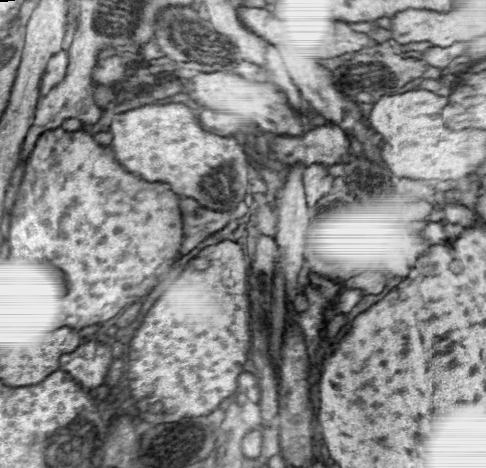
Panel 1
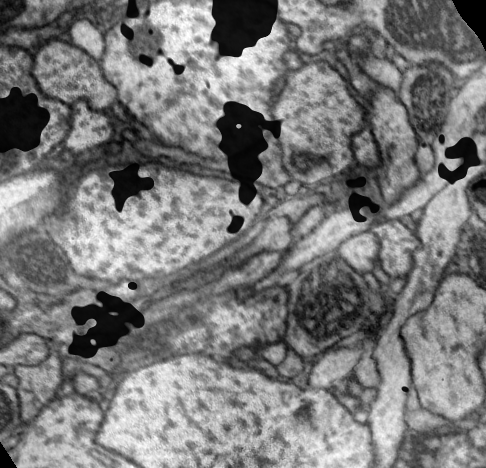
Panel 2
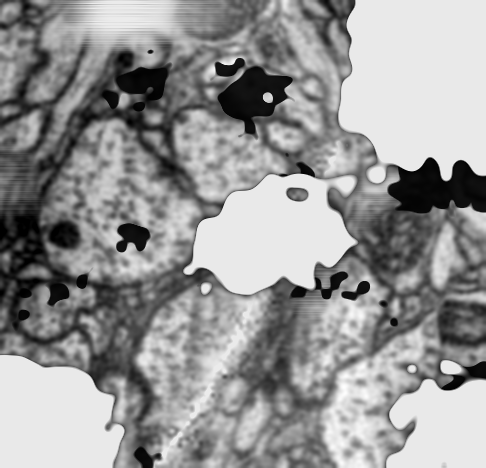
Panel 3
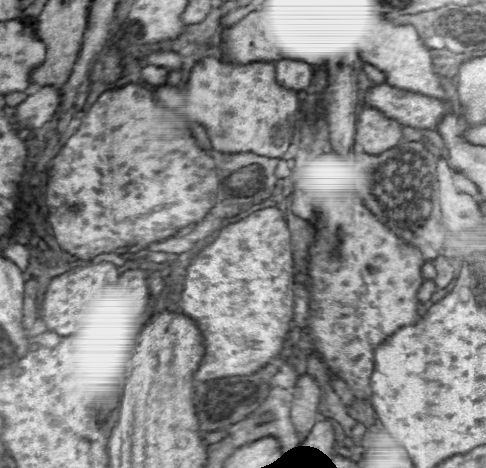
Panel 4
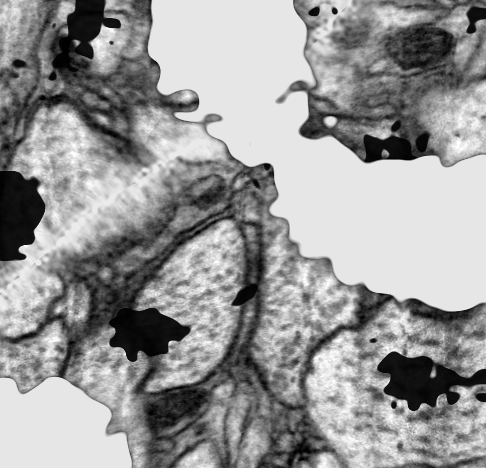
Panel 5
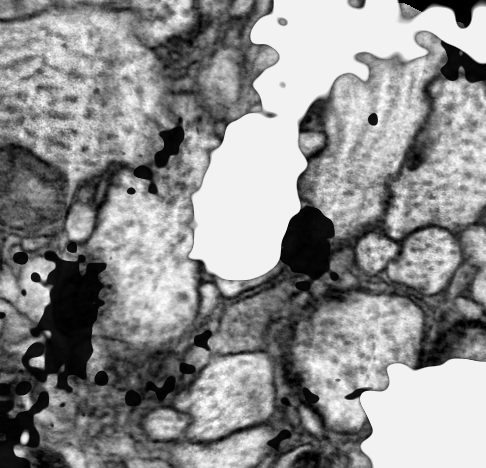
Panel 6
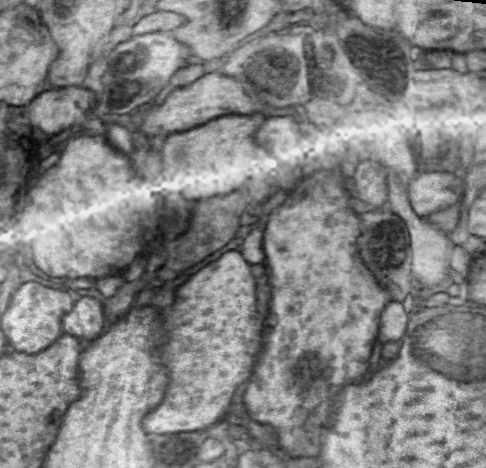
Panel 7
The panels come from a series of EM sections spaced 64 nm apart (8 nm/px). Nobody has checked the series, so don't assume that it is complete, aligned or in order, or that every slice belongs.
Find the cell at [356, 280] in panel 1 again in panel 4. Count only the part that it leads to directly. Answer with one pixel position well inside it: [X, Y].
[445, 272]

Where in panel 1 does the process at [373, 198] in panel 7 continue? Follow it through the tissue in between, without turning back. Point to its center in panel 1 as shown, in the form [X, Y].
[317, 183]

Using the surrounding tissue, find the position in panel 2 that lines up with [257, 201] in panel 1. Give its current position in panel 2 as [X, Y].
[308, 198]

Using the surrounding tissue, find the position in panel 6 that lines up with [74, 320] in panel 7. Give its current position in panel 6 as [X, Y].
[386, 253]

